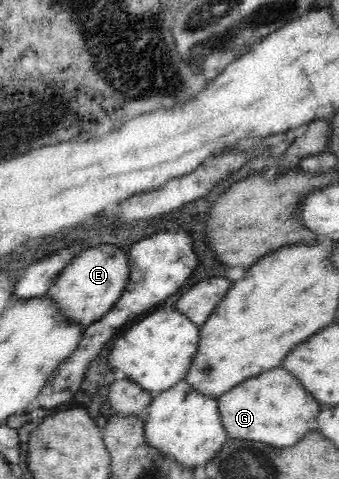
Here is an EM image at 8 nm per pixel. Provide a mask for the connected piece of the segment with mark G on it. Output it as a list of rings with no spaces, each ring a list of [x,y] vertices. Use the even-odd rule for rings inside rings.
[[[282,365],[266,370],[266,373],[236,385],[217,400],[217,409],[228,440],[260,441],[274,447],[296,445],[308,431],[316,430],[314,421],[320,414],[321,405],[310,395],[296,377]]]

